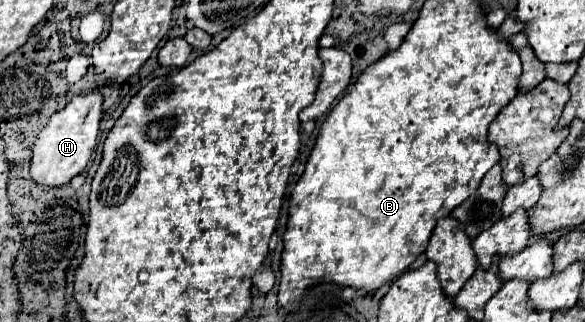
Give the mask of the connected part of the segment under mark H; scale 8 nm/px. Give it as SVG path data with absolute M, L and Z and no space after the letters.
M99 92L75 94L69 100L69 104L63 110L55 112L49 118L47 126L39 132L33 146L33 158L29 168L31 178L35 182L43 182L49 186L61 186L67 184L73 176L81 174L95 150L101 118L103 118L103 96Z

